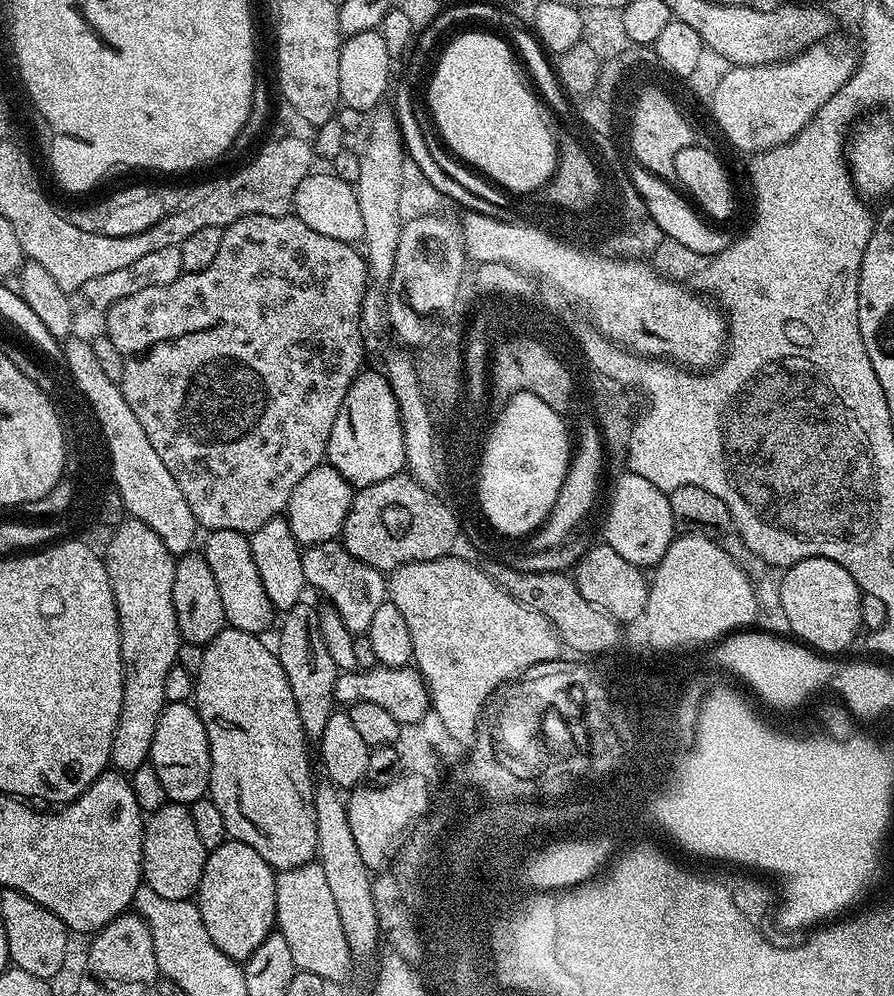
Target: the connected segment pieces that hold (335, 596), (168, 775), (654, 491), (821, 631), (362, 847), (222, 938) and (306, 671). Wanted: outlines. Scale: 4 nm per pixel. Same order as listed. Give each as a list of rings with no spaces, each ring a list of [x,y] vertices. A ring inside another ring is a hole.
[[[339,539],[309,544],[301,551],[300,557],[305,585],[309,589],[317,588],[322,595],[328,596],[327,603],[337,612],[351,633],[367,633],[378,606],[382,606],[388,600],[385,573],[354,558],[354,554],[350,554],[350,550],[346,550]]]
[[[165,703],[162,714],[158,718],[158,726],[154,730],[150,762],[156,768],[158,778],[162,781],[162,790],[165,797],[171,803],[190,806],[195,800],[205,799],[208,783],[210,782],[210,746],[208,745],[206,726],[191,703]]]
[[[631,470],[616,480],[612,488],[612,501],[608,504],[608,513],[604,516],[603,543],[609,544],[626,562],[641,570],[651,569],[659,564],[677,535],[678,525],[670,510],[670,502],[664,491],[654,482],[646,482]]]
[[[811,556],[793,564],[783,573],[780,580],[780,608],[788,619],[788,628],[797,641],[823,654],[840,654],[843,648],[851,649],[857,643],[856,631],[861,631],[861,591],[854,578],[836,560]]]
[[[419,778],[399,779],[391,784],[379,786],[357,786],[347,793],[346,803],[351,833],[355,845],[369,871],[379,873],[392,863],[407,828],[416,824],[428,812],[430,785]]]
[[[229,838],[222,846],[209,851],[194,900],[210,942],[231,960],[243,962],[272,935],[272,923],[275,920],[277,923],[276,872],[258,850],[250,850],[250,846]]]
[[[307,602],[295,604],[283,613],[284,621],[280,624],[280,637],[274,643],[276,657],[280,659],[282,670],[286,670],[286,682],[290,682],[290,694],[294,694],[294,702],[298,706],[298,718],[302,718],[302,730],[309,741],[319,741],[322,730],[326,730],[326,722],[330,722],[336,699],[334,698],[334,686],[338,675],[334,660],[326,650],[323,642],[322,630],[319,629],[320,613],[316,608],[312,609]]]

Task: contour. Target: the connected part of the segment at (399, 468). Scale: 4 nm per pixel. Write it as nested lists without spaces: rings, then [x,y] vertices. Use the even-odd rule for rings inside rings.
[[[361,371],[348,388],[338,418],[334,418],[334,430],[330,430],[326,460],[356,490],[374,486],[374,482],[383,482],[405,471],[407,458],[398,402],[383,371]]]

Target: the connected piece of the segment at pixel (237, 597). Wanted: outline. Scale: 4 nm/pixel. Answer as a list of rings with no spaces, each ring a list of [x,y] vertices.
[[[238,530],[209,531],[202,540],[202,554],[214,573],[214,582],[218,582],[218,594],[222,594],[222,610],[227,627],[264,634],[272,624],[274,609],[270,598],[266,598],[266,590],[262,587],[262,578],[258,578],[258,566],[254,566],[254,554],[250,550],[250,539],[245,533]]]

